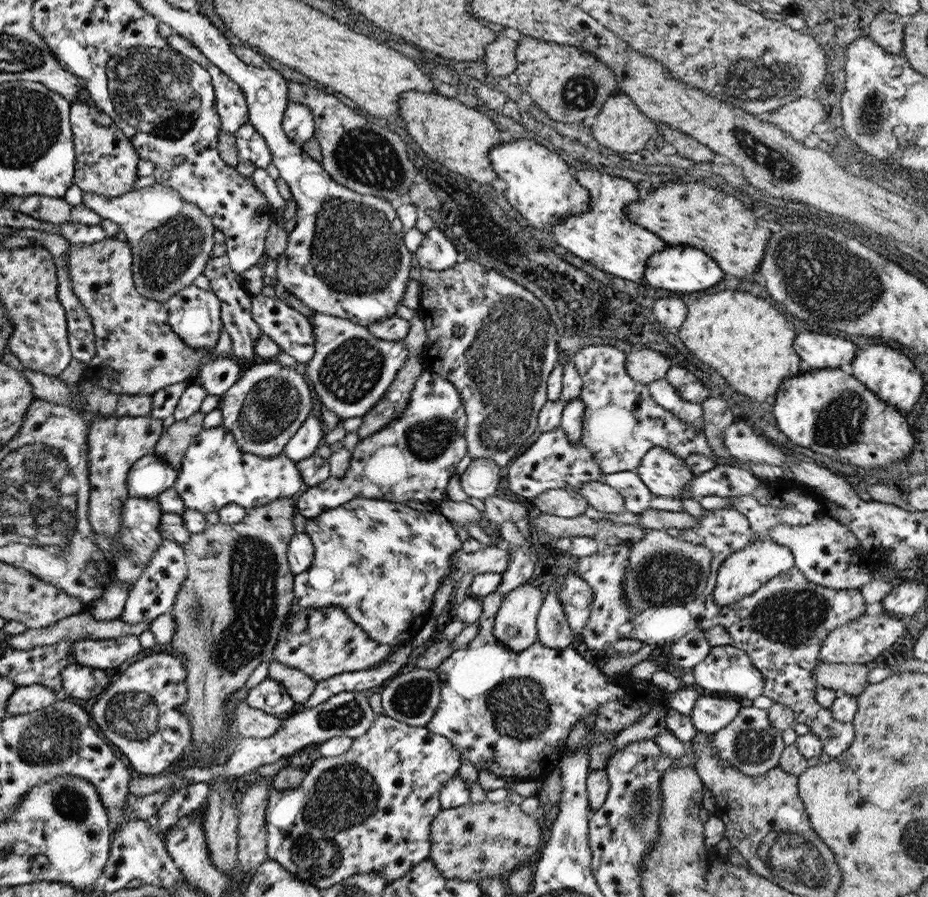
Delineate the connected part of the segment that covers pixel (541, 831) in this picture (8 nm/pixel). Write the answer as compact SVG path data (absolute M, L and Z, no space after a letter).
M509 800L498 803L467 802L436 812L429 824L428 859L443 878L483 880L505 878L509 872L535 856L545 841L545 827Z

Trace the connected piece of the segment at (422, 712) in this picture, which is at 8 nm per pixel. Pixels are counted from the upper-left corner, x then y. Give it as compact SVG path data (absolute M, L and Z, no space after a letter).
M414 668L405 673L398 673L381 690L382 714L409 726L425 726L433 716L440 701L440 689L434 670Z

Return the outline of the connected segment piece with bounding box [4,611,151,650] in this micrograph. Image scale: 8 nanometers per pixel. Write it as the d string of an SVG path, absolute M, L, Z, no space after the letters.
M80 612L67 616L58 622L42 629L25 629L21 634L5 635L4 642L13 649L27 649L31 647L50 645L61 639L112 639L121 635L138 636L147 630L151 621L137 624L127 624L123 621L113 620L107 622L95 621L87 612Z

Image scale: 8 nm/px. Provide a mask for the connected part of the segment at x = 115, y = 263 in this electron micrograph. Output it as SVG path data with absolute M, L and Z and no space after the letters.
M105 237L103 240L99 242L95 242L93 244L88 244L85 246L84 244L71 244L69 242L69 269L68 273L70 274L70 281L72 284L73 292L75 296L79 299L79 302L83 305L83 308L87 311L89 318L91 319L93 338L94 338L94 353L91 357L91 360L86 364L85 370L85 379L88 380L94 386L98 386L107 392L113 392L115 394L127 394L129 396L133 395L151 395L157 390L161 390L166 386L185 381L193 374L193 371L197 369L197 364L200 364L200 360L206 354L206 350L202 348L191 348L187 343L184 343L171 329L169 323L167 322L167 311L164 307L164 303L157 302L156 300L151 300L141 296L134 287L132 281L132 272L131 272L131 252L128 247L127 242L122 242L117 239L113 239L112 237Z

